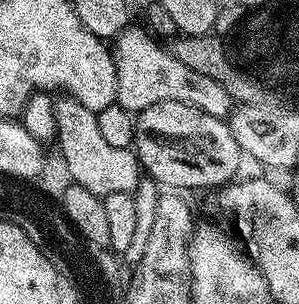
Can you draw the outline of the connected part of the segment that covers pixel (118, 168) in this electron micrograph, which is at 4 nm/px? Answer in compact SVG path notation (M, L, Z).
M60 96L54 98L55 132L57 148L63 154L68 168L67 177L98 197L113 193L134 194L141 176L141 166L134 148L122 149L108 144L101 135L96 113L73 96Z

